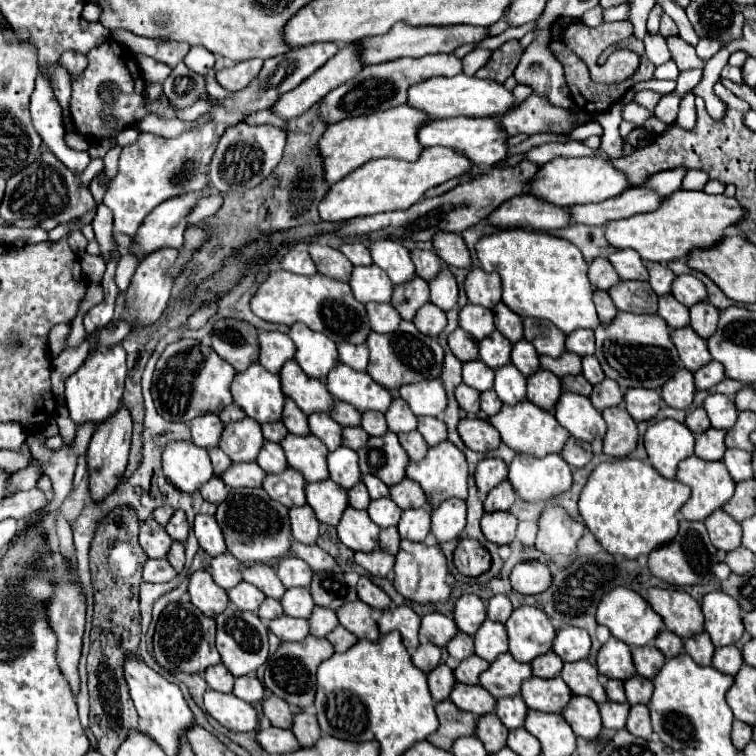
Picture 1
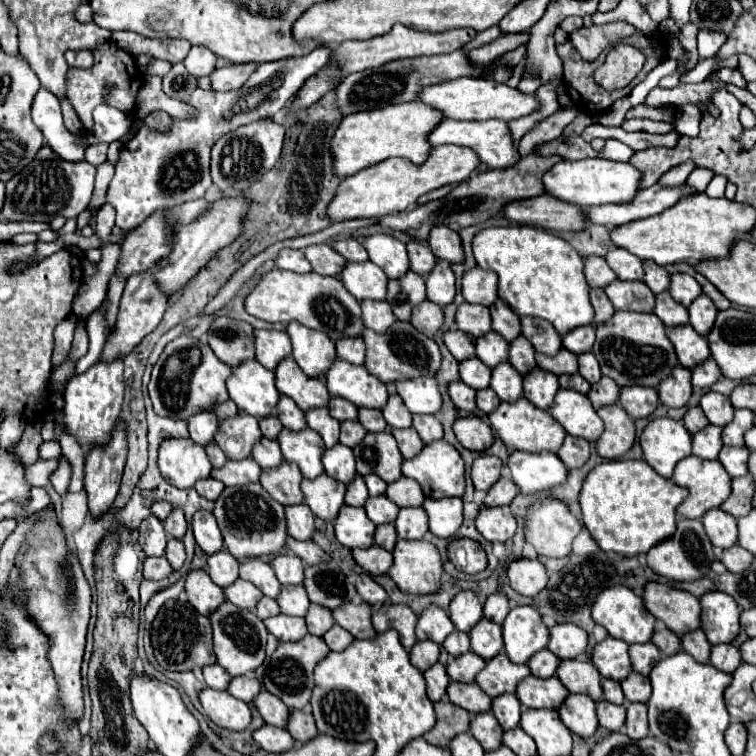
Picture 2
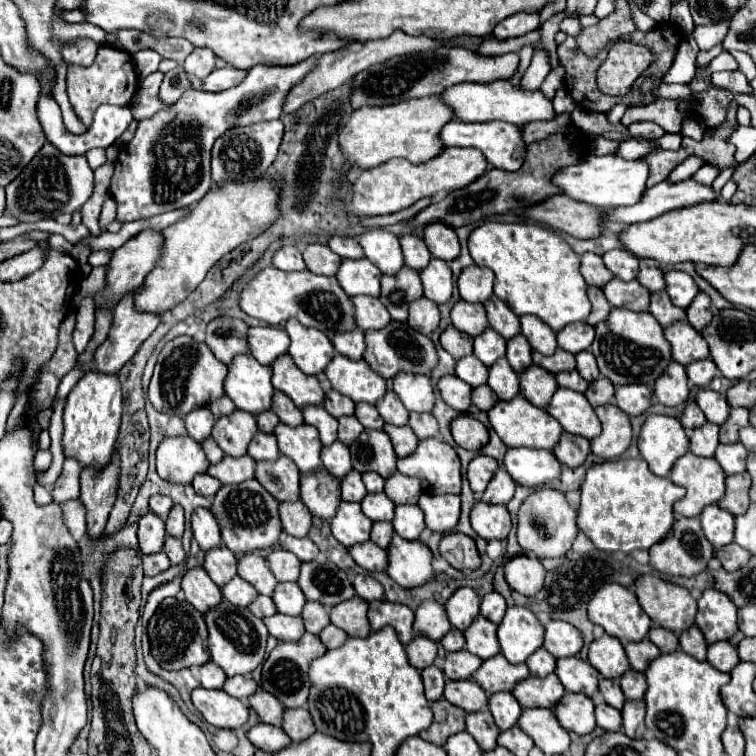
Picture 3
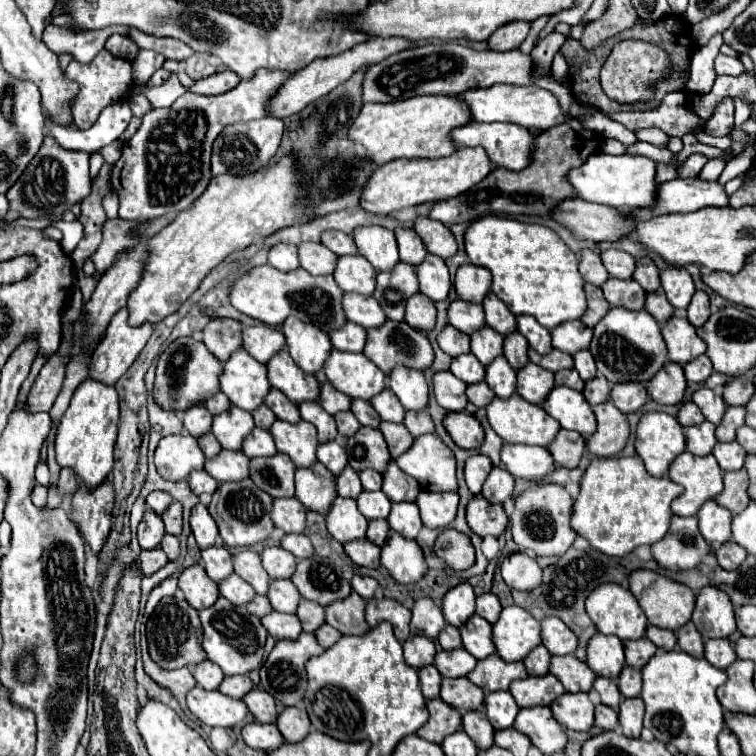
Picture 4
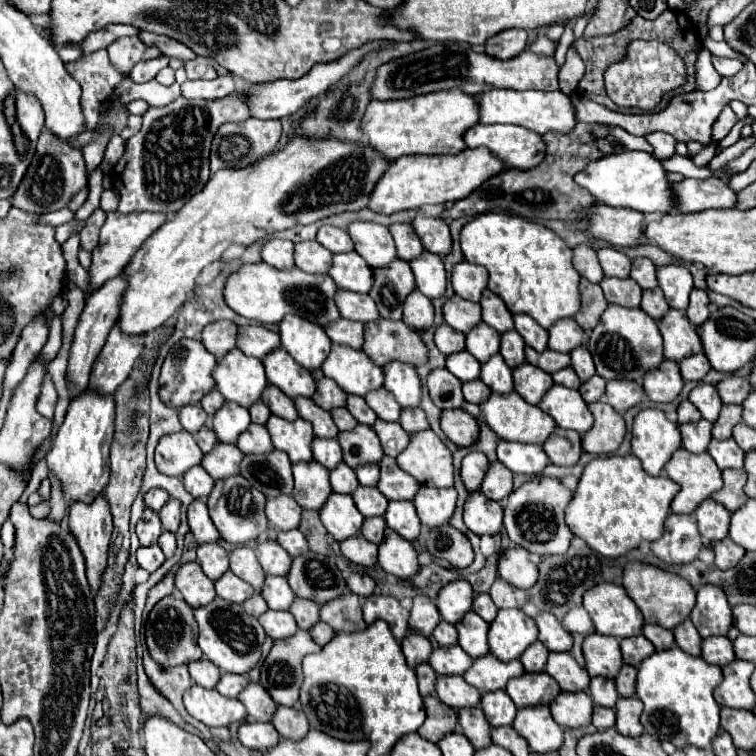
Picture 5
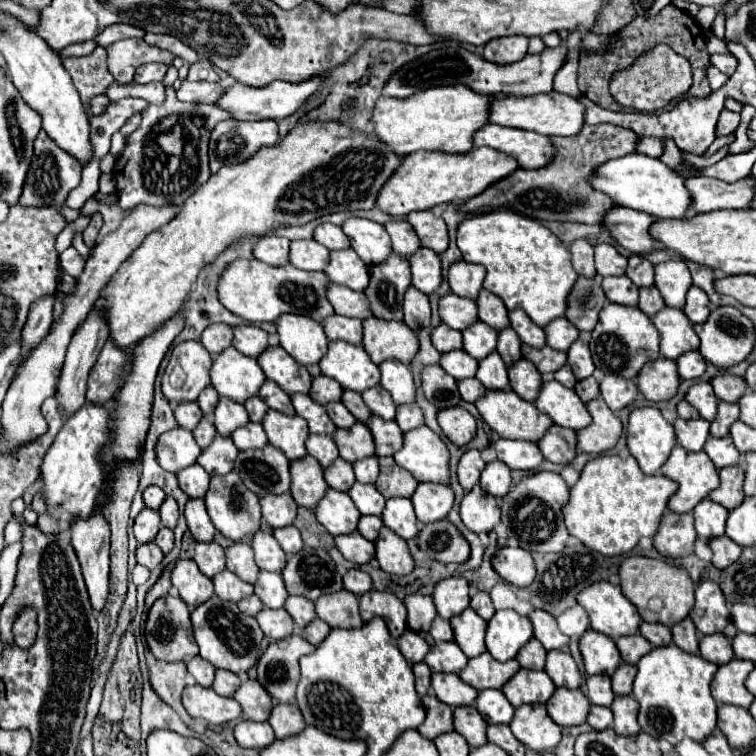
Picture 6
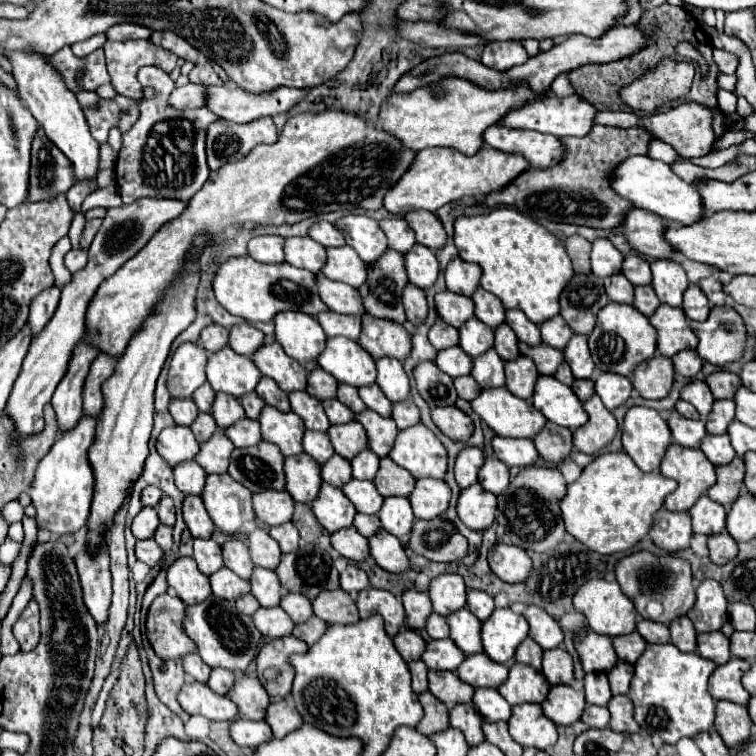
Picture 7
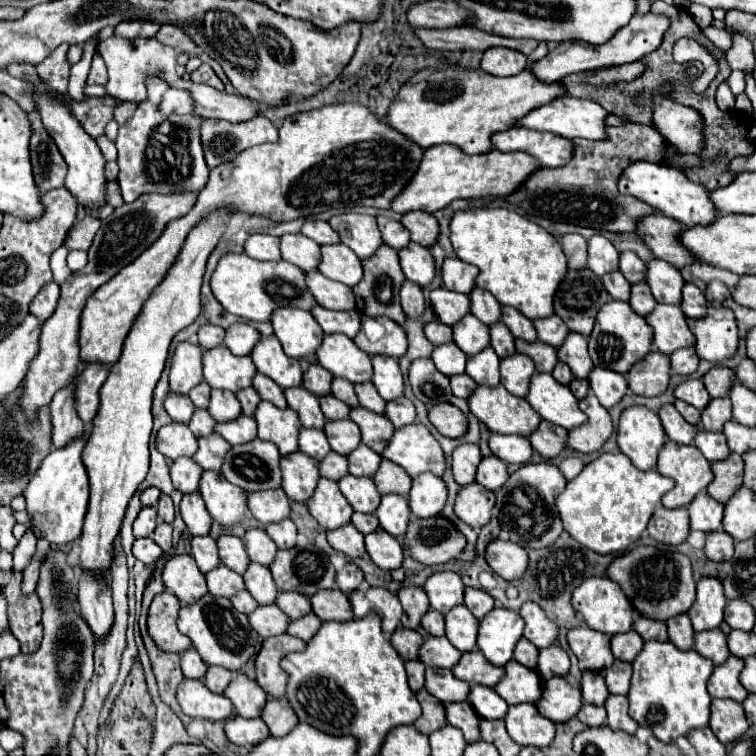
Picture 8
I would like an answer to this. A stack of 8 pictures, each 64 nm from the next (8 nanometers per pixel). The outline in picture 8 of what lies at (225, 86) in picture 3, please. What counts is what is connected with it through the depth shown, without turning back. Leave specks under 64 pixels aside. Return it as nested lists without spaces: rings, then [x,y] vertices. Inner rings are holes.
[[[170,88],[164,98],[162,98],[162,104],[160,104],[160,110],[164,114],[188,114],[194,110],[194,100],[190,98],[190,92],[188,90],[174,90]]]

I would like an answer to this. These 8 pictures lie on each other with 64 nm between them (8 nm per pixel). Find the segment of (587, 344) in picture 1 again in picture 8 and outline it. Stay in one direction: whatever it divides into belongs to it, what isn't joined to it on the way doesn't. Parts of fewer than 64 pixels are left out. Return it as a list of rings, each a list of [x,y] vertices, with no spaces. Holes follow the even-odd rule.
[[[558,316],[534,320],[534,326],[538,330],[538,340],[542,340],[554,348],[558,348],[566,340],[566,334],[570,332],[570,330],[566,330],[566,324]]]

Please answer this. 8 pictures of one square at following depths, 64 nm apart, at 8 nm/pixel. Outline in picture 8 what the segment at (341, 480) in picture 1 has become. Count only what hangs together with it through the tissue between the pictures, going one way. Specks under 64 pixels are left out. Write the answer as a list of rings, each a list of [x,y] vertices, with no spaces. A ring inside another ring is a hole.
[[[302,428],[298,444],[300,444],[300,452],[304,452],[316,460],[322,460],[328,452],[332,452],[324,430],[316,430],[316,428],[310,428],[310,430]]]

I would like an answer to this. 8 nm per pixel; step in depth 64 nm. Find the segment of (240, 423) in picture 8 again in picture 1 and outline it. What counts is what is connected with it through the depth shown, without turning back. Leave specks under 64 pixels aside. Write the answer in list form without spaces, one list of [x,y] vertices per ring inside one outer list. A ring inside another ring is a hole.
[[[264,442],[264,446],[262,446],[256,462],[268,474],[280,474],[280,472],[284,472],[288,468],[286,454],[284,454],[282,446],[274,444],[274,442]]]

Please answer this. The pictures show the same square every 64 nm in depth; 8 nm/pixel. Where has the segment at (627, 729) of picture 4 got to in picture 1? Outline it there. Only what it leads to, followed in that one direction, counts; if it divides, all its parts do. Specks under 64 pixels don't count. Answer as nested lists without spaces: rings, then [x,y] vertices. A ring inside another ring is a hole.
[[[636,704],[630,708],[630,716],[628,716],[628,724],[626,724],[628,732],[632,732],[638,738],[646,738],[652,740],[652,726],[650,726],[650,710],[644,704]]]

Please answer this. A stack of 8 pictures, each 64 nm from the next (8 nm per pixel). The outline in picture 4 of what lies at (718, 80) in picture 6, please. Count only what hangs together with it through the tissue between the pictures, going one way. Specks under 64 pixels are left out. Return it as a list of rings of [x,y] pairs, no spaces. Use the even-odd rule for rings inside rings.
[[[714,36],[706,46],[696,48],[692,62],[690,62],[690,70],[692,76],[686,82],[688,92],[692,94],[706,94],[712,90],[716,72],[714,72],[714,58],[720,54],[720,46],[722,46],[722,36]]]

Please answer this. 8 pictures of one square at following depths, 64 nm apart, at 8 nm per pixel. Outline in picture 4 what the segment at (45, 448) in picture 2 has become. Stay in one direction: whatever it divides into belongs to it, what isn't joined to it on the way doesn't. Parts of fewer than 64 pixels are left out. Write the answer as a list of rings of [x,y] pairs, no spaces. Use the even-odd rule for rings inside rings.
[[[40,460],[36,464],[36,482],[42,484],[42,486],[48,486],[50,484],[50,470],[48,470],[46,460]]]

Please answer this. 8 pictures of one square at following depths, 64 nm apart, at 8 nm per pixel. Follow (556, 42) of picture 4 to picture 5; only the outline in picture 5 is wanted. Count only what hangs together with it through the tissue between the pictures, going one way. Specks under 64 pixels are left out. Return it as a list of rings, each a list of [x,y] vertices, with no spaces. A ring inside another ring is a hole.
[[[540,34],[540,36],[534,40],[534,44],[530,46],[530,52],[554,56],[554,52],[556,52],[556,42],[552,42],[546,34]]]

